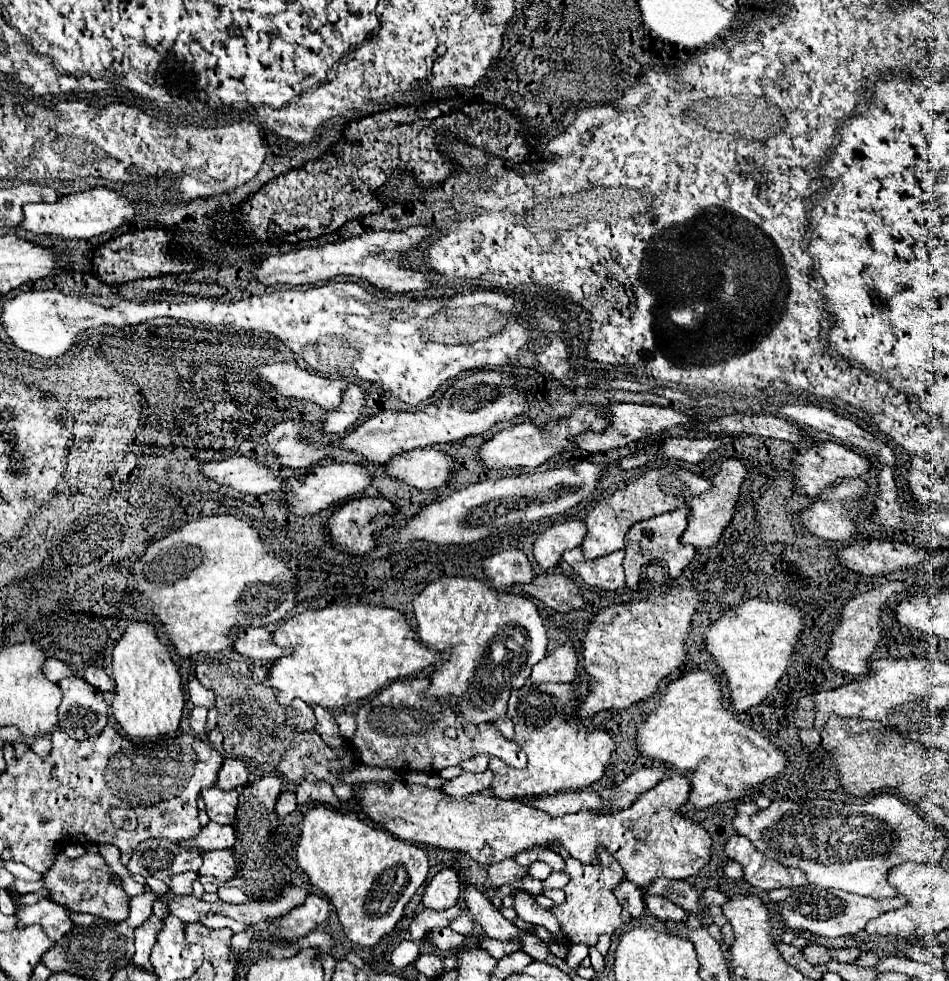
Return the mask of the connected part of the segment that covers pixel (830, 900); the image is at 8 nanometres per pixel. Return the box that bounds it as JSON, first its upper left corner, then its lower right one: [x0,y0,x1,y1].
[779,884,905,938]

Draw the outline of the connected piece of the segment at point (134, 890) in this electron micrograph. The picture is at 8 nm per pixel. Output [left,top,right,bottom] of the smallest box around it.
[121,876,145,898]

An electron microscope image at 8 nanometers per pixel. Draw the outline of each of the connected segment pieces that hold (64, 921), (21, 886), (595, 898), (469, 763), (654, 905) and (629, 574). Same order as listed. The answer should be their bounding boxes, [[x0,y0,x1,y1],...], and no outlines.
[[15,898,73,940],[13,880,43,894],[549,848,631,946],[459,754,491,774],[643,894,689,922],[625,508,695,588]]

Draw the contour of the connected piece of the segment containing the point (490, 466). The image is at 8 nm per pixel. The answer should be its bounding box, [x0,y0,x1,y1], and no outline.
[477,406,607,470]

